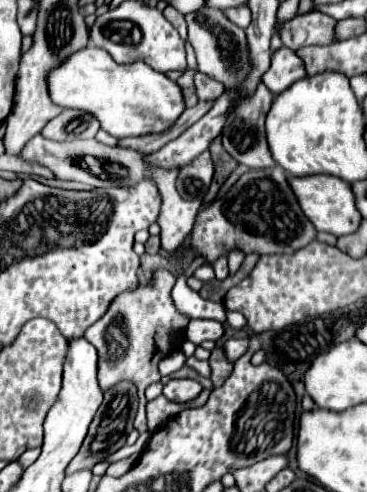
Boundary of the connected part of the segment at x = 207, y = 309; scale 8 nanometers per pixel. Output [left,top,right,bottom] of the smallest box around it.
[173,257,225,322]

